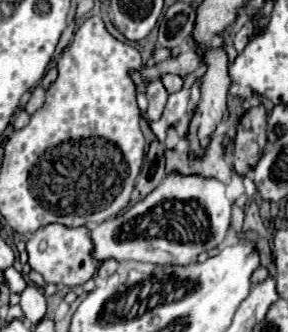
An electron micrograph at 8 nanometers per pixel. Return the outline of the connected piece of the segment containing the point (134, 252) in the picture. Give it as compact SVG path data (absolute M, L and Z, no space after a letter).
M171 174L147 194L141 202L133 204L127 212L109 218L97 224L89 236L93 238L93 260L135 260L135 262L153 262L153 264L177 264L187 266L191 264L201 252L209 252L223 244L223 238L231 226L231 202L225 194L225 184L219 180L205 180L201 176L179 176Z

